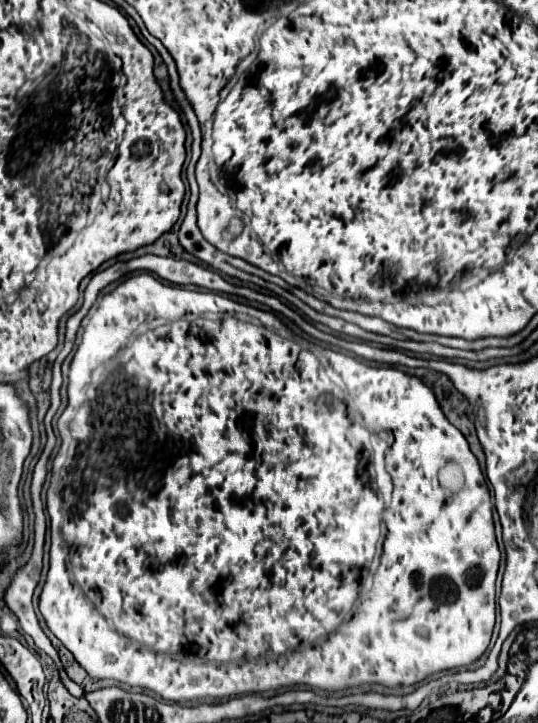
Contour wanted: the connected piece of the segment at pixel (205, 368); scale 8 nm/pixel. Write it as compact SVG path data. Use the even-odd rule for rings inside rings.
M143 272L143 274L135 274L135 276L131 276L131 278L129 278L129 280L125 280L125 282L121 282L121 284L119 284L119 286L117 286L117 288L115 288L115 290L113 290L113 292L109 292L109 294L105 294L105 296L103 296L103 298L101 298L101 302L99 302L99 306L97 306L97 312L95 312L95 314L93 314L93 316L91 316L91 318L89 318L89 324L87 324L87 326L85 326L85 332L83 332L83 342L81 342L81 344L79 344L79 348L77 348L77 352L75 352L75 356L73 356L73 362L71 362L71 364L70 364L70 369L69 369L69 386L67 386L67 396L69 396L69 400L67 400L67 406L65 406L65 410L63 410L63 414L61 414L61 416L59 416L59 420L57 420L57 428L59 428L59 434L61 434L61 446L59 446L59 452L57 452L57 456L55 456L55 458L53 458L53 468L51 468L51 484L49 484L49 490L47 490L47 512L49 512L49 518L51 518L51 566L49 566L49 574L47 574L47 580L45 580L45 586L43 586L43 590L41 590L41 596L39 596L39 610L41 610L41 614L43 614L43 618L45 618L45 622L47 622L47 626L49 626L49 630L51 630L51 632L53 632L53 634L55 634L55 636L57 636L57 638L59 638L59 640L61 640L61 644L63 644L63 646L65 646L65 648L67 648L67 650L69 650L69 652L71 652L71 654L73 654L73 656L75 656L75 660L77 660L77 662L79 662L79 664L81 664L81 668L83 668L83 670L85 670L85 672L87 672L87 674L89 674L89 676L91 676L91 678L111 678L111 680L117 680L117 682L121 682L121 684L129 684L129 686L139 686L139 688L147 688L147 690L151 690L151 692L155 692L155 694L159 694L159 696L161 696L161 698L165 698L165 700L169 700L169 702L189 702L189 700L199 700L199 698L211 698L211 700L215 700L215 698L231 698L231 696L243 696L243 694L259 694L259 692L267 692L267 690L277 690L277 688L283 688L283 686L297 686L297 684L305 684L305 686L311 686L311 688L319 688L319 690L327 690L327 692L337 692L337 690L345 690L345 688L357 688L357 686L363 686L363 684L383 684L383 686L389 686L389 688L395 688L395 686L413 686L413 684L419 684L419 682L421 682L421 680L425 680L425 678L427 678L427 676L431 676L431 674L437 674L437 672L443 672L443 670L451 670L451 668L459 668L459 666L469 666L469 664L473 664L473 662L475 662L475 660L477 660L477 658L479 658L479 656L481 656L481 654L483 654L483 652L485 652L485 650L487 650L487 646L489 646L489 642L491 642L491 634L493 634L493 630L494 630L494 626L495 626L495 621L496 621L496 585L495 585L495 583L496 583L496 578L497 578L497 570L499 570L499 562L501 562L501 550L499 550L499 546L497 546L497 540L495 540L495 524L493 524L493 515L492 515L492 514L493 514L493 510L492 510L492 508L493 508L493 504L492 504L492 500L491 500L491 496L489 496L489 490L487 490L487 484L485 484L485 478L483 478L483 472L481 472L481 468L479 468L479 462L477 462L477 458L475 458L475 456L473 456L473 454L471 454L471 450L469 450L469 444L467 444L467 440L465 440L465 436L463 436L463 434L461 434L461 432L459 432L459 430L457 430L457 428L455 428L455 426L453 426L453 424L451 424L451 422L449 422L449 420L447 420L447 418L445 418L445 414L443 414L443 412L441 412L441 408L439 408L439 402L437 402L437 398L435 398L435 394L433 394L433 390L431 390L431 388L429 388L429 386L425 386L425 384L423 384L423 380L419 380L419 378L417 378L417 376L409 376L409 374L405 374L405 372L401 372L401 370L397 370L397 368L391 368L391 366L371 366L371 364L365 364L365 362L361 362L361 360L357 360L357 358L353 358L353 356L349 356L349 354L341 354L341 352L336 352L336 351L333 351L333 350L331 350L331 349L327 349L327 348L323 348L323 347L320 347L320 348L319 348L319 350L315 350L315 348L303 348L303 346L301 346L301 344L299 344L299 342L295 342L295 340L293 340L293 338L291 338L291 334L289 334L289 330L287 330L287 326L285 326L285 324L283 324L283 322L281 322L281 320L279 320L279 318L277 318L277 316L275 316L275 314L273 314L273 312L267 312L267 310L259 310L259 308L253 308L253 306L247 306L247 304L239 304L239 302L235 302L235 300L231 300L231 298L227 298L227 296L223 296L223 294L215 294L215 292L197 292L197 290L185 290L185 288L179 288L179 286L171 286L171 284L163 284L163 282L161 282L161 280L155 280L155 278L153 278L153 276L151 276L151 274L147 274L147 272ZM235 312L237 312L237 314L239 314L239 312L245 312L245 314L249 314L249 316L253 316L253 320L241 320L241 318L237 318L237 316L233 316L233 314L235 314ZM141 324L149 324L149 326L151 326L151 328L149 328L149 330L145 330L145 332L143 332L143 334L139 334L139 336L133 336L133 334L137 334L137 326L141 326ZM167 432L169 432L169 434L171 434L171 436L175 436L175 438L179 438L179 440L177 440L177 444L175 444L175 446L177 446L177 448L173 448L173 450L159 450L159 436L161 436L161 434L163 434L163 436L167 436Z

